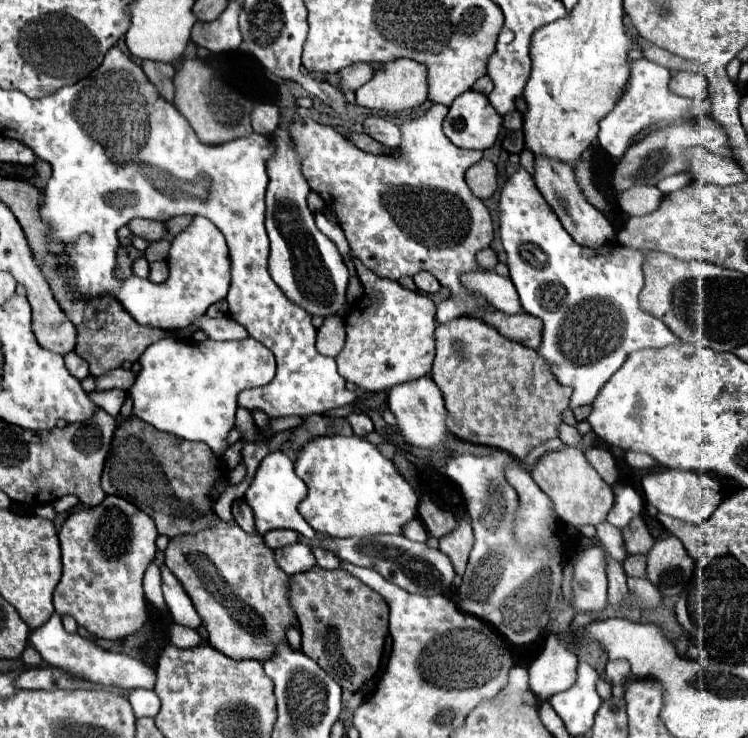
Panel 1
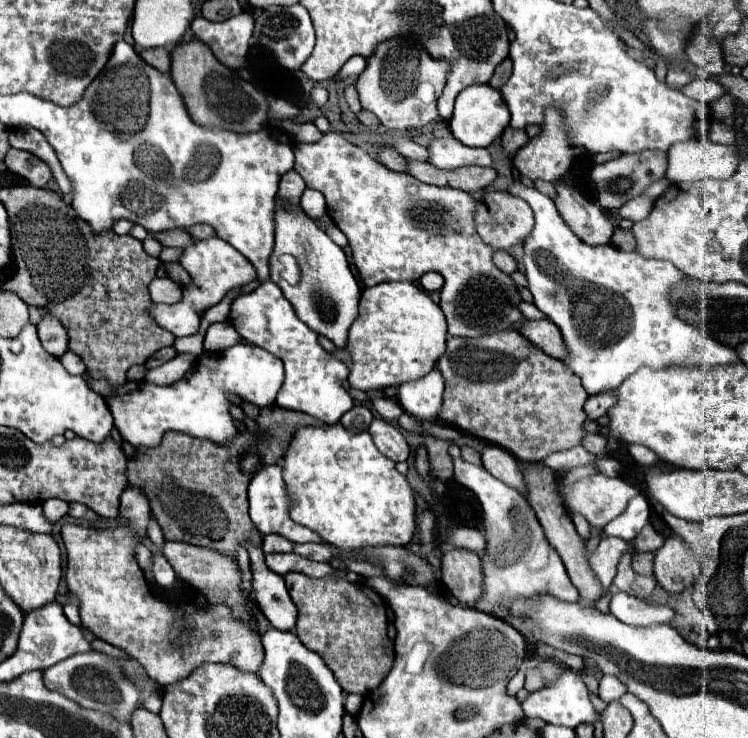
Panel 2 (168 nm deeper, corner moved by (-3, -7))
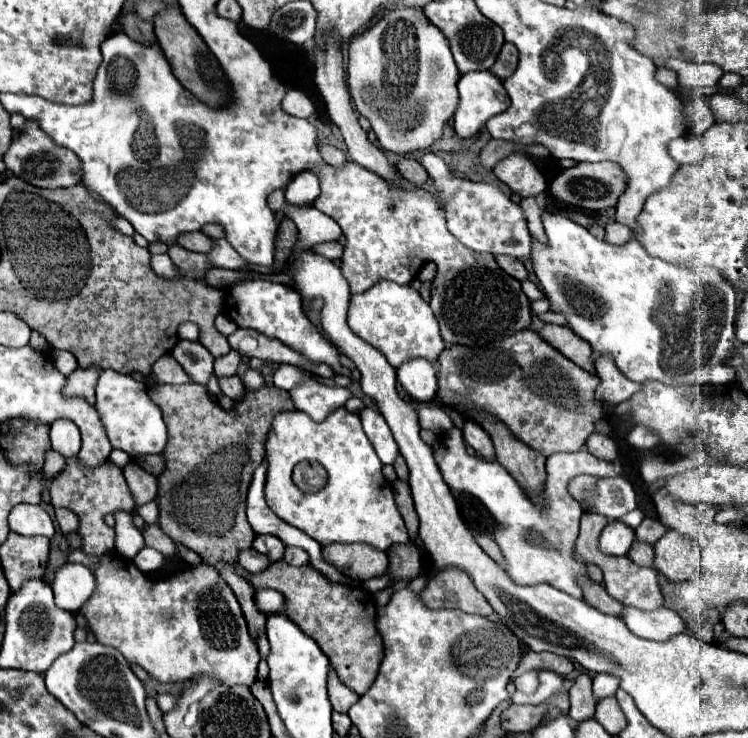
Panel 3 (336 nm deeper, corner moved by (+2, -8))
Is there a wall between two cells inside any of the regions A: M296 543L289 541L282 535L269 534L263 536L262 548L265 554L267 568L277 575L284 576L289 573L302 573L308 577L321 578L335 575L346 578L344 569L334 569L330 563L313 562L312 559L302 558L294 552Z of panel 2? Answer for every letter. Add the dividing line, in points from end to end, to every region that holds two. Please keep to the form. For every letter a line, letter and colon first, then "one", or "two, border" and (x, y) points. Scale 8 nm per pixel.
A: two, border (293, 552), (271, 552), (266, 554)

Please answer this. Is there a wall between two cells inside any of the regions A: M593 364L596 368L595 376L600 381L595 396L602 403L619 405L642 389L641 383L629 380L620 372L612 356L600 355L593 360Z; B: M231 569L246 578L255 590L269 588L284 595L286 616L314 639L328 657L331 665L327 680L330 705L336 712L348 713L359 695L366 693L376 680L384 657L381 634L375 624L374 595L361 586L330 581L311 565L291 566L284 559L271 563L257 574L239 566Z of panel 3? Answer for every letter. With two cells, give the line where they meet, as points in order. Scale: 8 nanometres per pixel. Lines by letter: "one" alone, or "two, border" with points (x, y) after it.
A: one
B: two, border (331, 668), (335, 670), (344, 683), (359, 694)

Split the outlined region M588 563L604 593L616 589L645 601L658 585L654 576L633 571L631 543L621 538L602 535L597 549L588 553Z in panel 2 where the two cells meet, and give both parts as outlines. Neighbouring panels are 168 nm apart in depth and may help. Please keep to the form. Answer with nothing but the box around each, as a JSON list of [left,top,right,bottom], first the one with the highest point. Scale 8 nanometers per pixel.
[[588,535,631,592],[613,551,658,601]]

